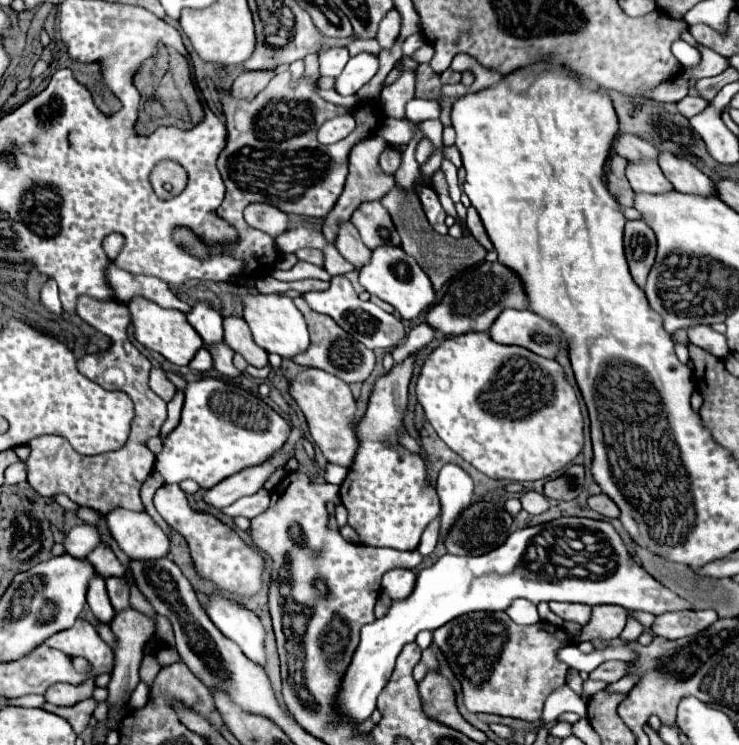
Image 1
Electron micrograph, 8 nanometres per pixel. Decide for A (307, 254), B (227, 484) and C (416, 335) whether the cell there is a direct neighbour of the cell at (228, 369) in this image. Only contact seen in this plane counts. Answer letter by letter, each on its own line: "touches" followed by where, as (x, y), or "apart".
A: apart
B: apart
C: apart

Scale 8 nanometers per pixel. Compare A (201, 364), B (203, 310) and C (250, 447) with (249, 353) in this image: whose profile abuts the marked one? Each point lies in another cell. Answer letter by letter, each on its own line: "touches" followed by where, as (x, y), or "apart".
A: apart
B: touches (222, 330)
C: apart

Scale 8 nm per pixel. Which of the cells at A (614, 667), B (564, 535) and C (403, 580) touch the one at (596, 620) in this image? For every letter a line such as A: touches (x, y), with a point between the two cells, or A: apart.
A: apart
B: touches (613, 605)
C: apart

